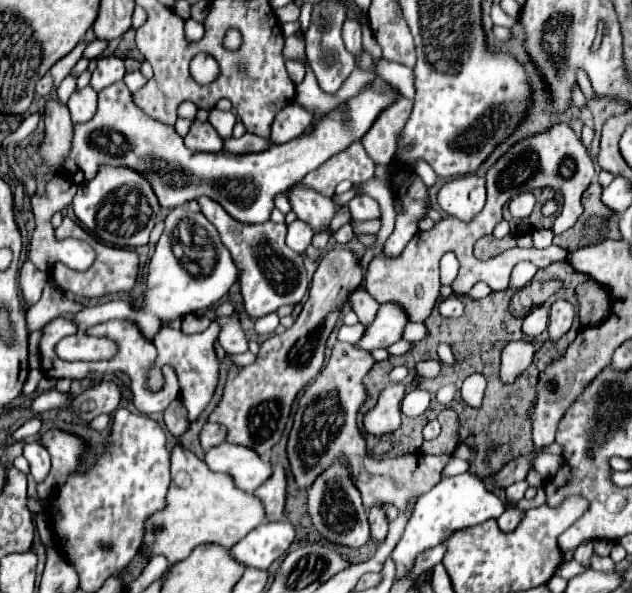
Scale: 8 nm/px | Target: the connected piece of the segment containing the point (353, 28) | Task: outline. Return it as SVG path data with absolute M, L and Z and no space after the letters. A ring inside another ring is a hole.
M346 19L344 27L342 27L342 39L344 39L346 49L352 53L352 57L356 61L360 61L360 55L362 55L362 29L360 29L360 23Z

